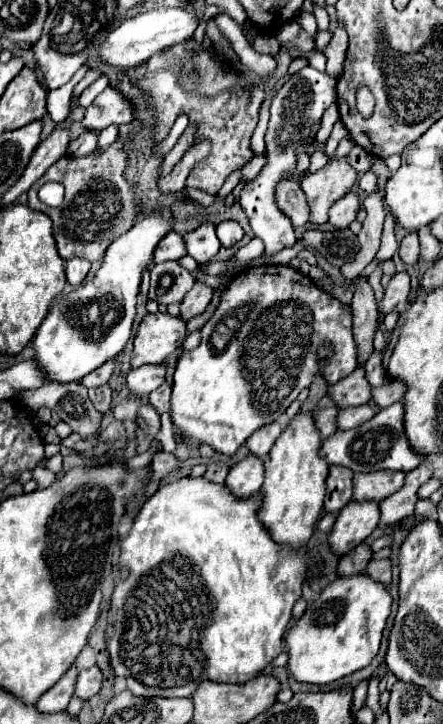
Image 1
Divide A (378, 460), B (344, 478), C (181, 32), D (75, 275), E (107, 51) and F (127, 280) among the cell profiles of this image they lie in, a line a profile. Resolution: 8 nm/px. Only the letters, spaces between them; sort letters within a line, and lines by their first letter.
A
B
C E
D
F

